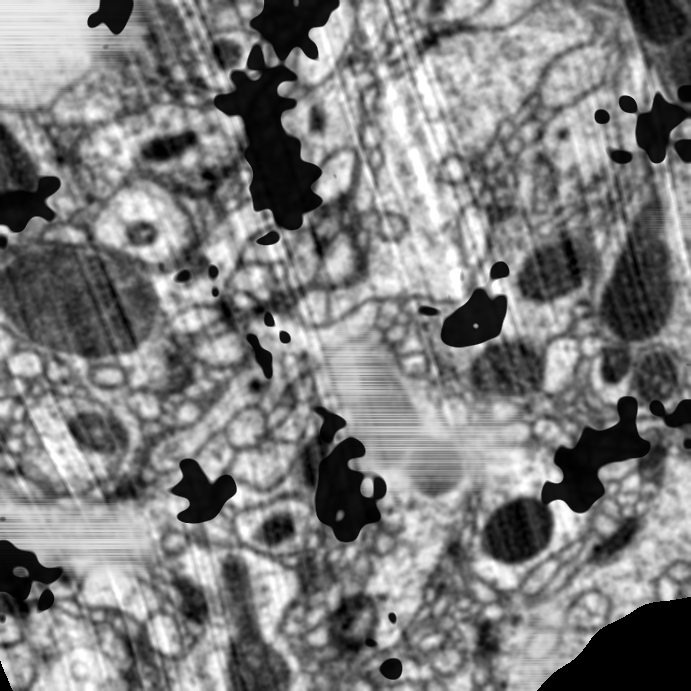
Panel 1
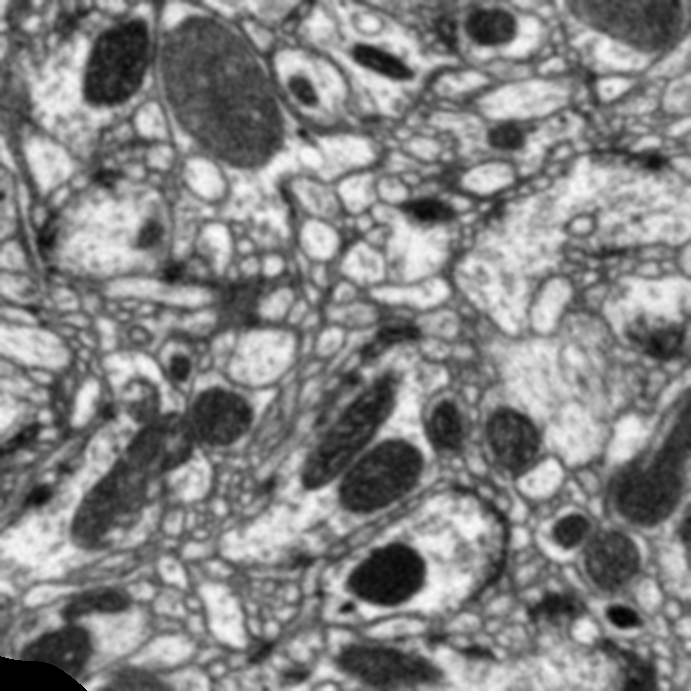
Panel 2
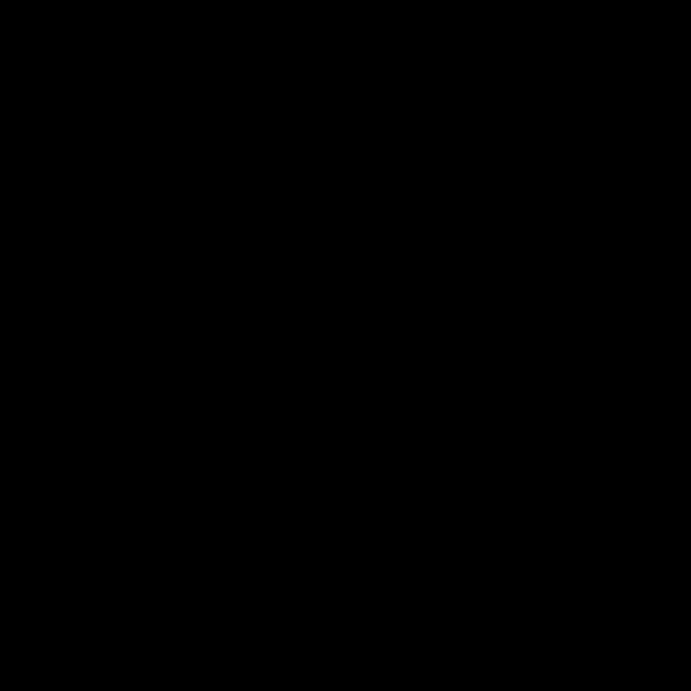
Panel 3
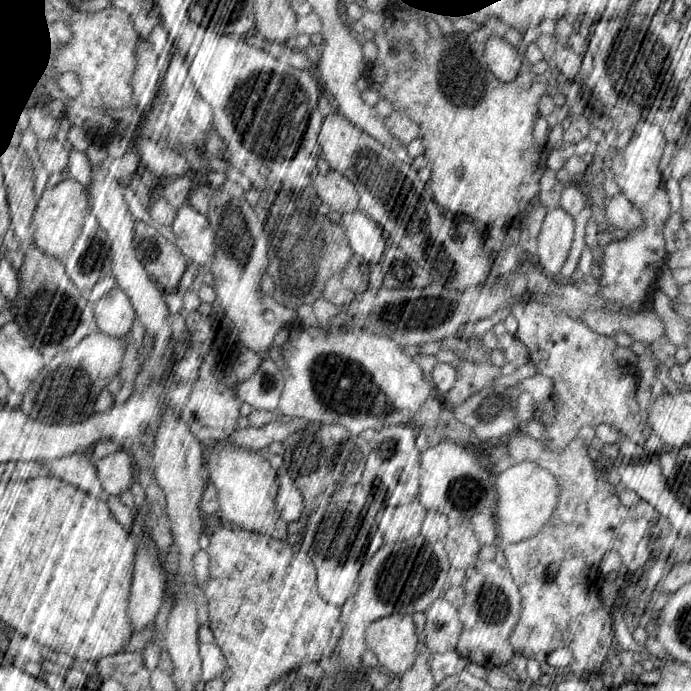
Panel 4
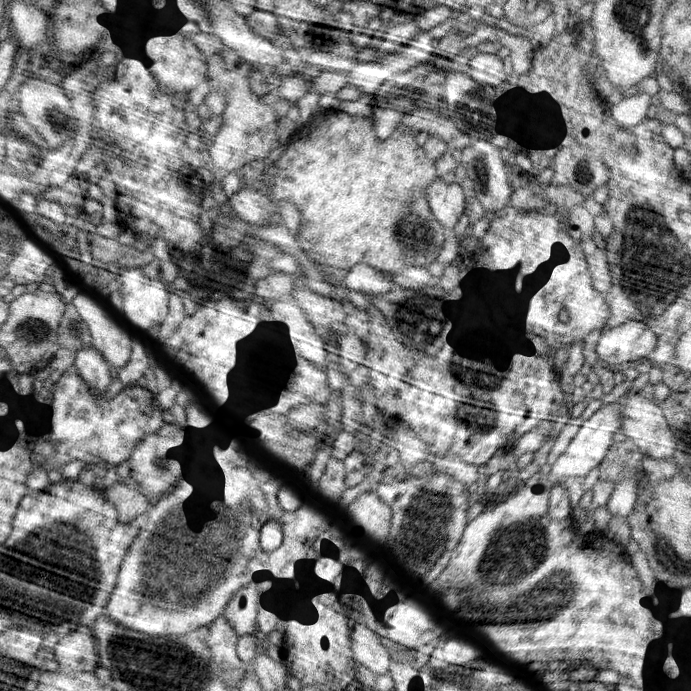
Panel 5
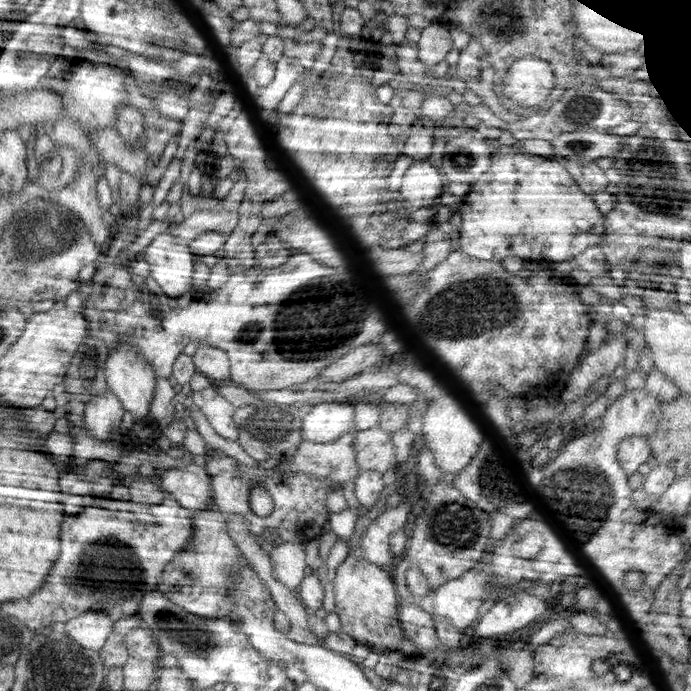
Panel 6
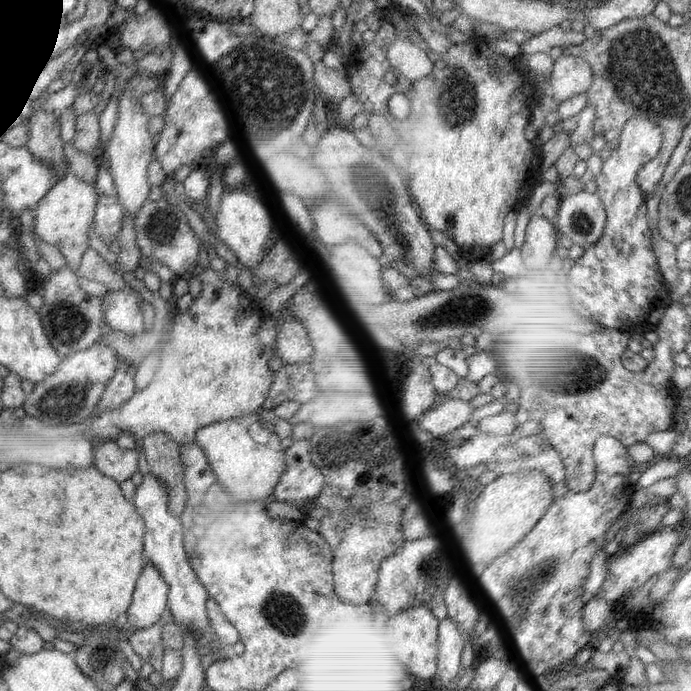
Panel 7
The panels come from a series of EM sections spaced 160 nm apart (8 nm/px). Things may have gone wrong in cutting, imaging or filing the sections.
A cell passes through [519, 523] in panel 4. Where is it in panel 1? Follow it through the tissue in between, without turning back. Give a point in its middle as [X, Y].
[266, 464]

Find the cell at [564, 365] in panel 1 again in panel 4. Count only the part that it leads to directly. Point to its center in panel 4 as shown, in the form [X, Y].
[556, 237]

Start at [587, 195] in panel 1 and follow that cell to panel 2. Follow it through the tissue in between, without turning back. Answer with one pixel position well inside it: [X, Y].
[650, 314]

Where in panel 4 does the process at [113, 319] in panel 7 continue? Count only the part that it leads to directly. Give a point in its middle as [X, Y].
[114, 316]

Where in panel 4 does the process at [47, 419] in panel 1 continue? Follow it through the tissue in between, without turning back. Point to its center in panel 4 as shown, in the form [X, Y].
[393, 639]

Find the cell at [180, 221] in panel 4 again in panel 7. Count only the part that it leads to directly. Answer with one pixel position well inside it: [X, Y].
[243, 221]

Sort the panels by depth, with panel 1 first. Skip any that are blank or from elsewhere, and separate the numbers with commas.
1, 2, 5, 6, 7, 4

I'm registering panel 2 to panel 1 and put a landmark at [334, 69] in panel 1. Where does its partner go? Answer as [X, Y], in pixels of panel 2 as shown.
[564, 109]

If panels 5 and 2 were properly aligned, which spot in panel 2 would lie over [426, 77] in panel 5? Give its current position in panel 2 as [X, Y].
[659, 508]

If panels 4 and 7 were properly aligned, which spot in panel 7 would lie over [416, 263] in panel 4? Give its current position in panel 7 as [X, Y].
[406, 277]

